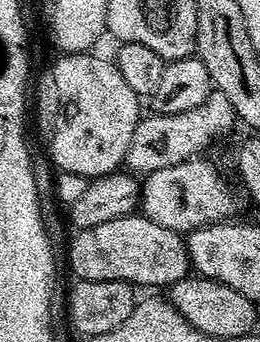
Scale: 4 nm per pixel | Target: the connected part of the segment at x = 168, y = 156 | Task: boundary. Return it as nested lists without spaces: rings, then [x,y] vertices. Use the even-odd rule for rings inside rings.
[[[216,91],[199,103],[199,107],[191,107],[191,111],[183,111],[179,115],[150,112],[137,122],[135,135],[131,135],[131,147],[127,147],[124,168],[134,175],[148,175],[163,171],[163,167],[175,167],[175,163],[200,158],[204,154],[201,152],[212,141],[231,132],[233,125],[237,124],[237,112],[231,107],[227,95]]]

